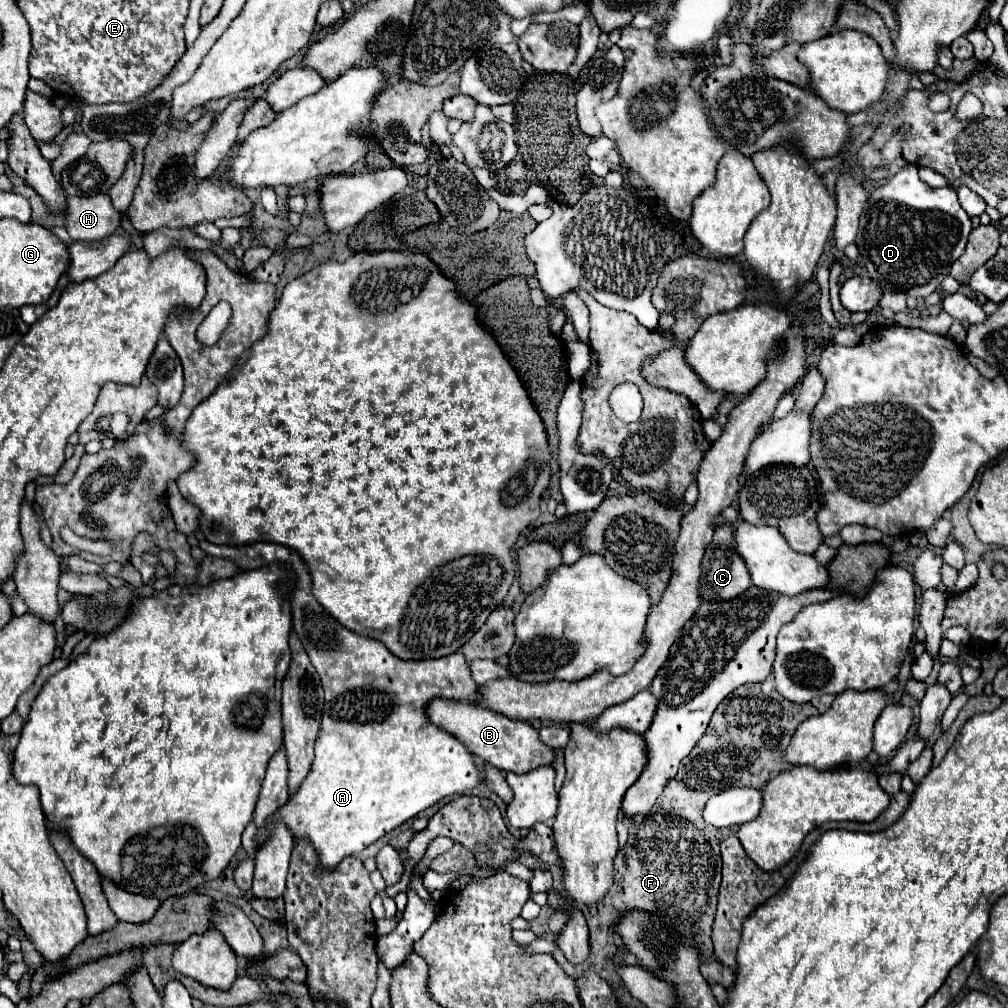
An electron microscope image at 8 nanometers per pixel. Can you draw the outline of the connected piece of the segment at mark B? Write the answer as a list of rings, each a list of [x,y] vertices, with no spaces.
[[[434,698],[426,710],[428,710],[428,718],[436,726],[442,726],[446,732],[454,734],[458,740],[466,744],[466,748],[472,754],[480,756],[486,764],[492,764],[498,770],[524,774],[540,766],[552,766],[552,762],[556,760],[554,748],[546,746],[540,740],[538,730],[532,728],[526,720],[512,720],[500,712],[482,708],[478,704],[440,700],[440,698]]]

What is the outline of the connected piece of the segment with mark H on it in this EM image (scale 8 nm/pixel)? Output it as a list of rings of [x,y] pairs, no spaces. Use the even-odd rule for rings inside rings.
[[[96,194],[92,198],[68,196],[68,210],[64,214],[64,226],[72,240],[102,240],[114,234],[114,230],[120,226],[120,212],[112,206],[112,200],[108,194]]]

